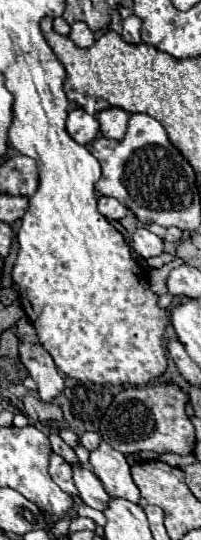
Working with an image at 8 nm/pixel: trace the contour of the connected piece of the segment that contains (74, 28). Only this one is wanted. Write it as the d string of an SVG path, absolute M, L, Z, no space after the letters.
M79 21L79 23L73 23L71 25L71 33L69 33L69 39L77 45L77 47L91 47L95 43L95 37L91 33L91 29L87 27L87 23Z

